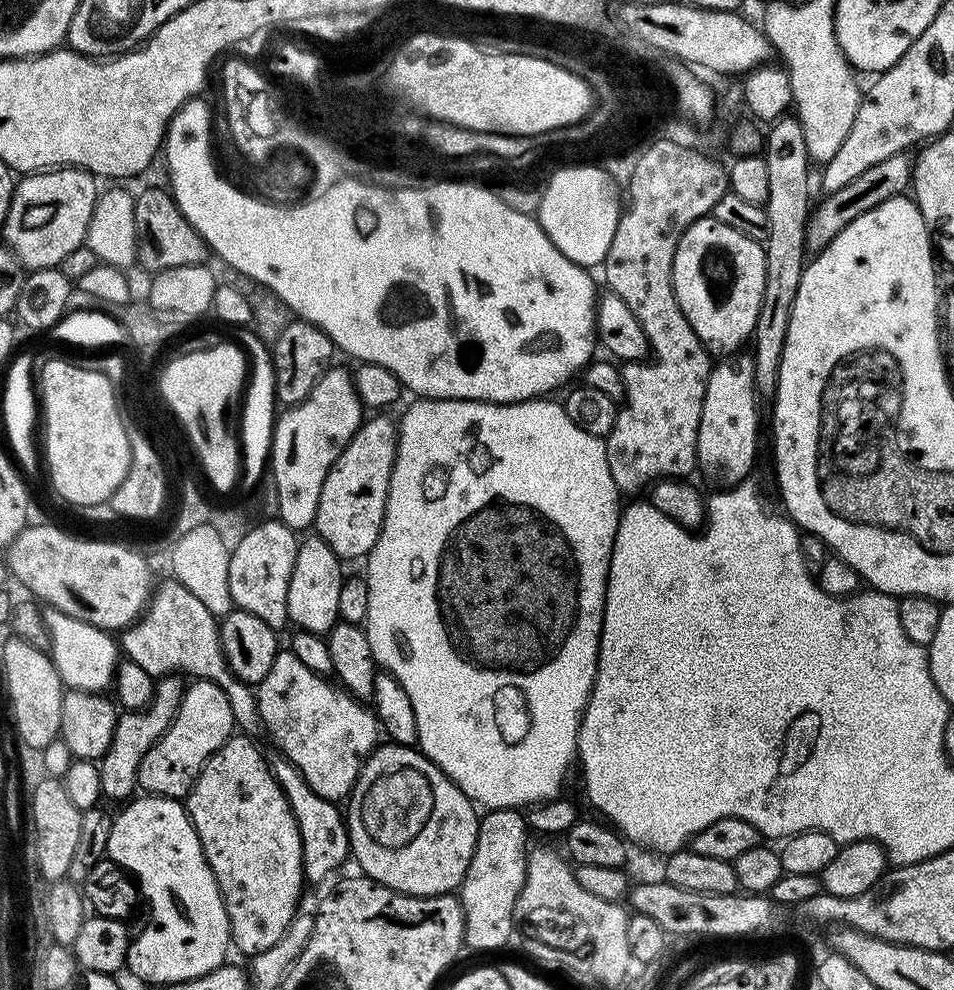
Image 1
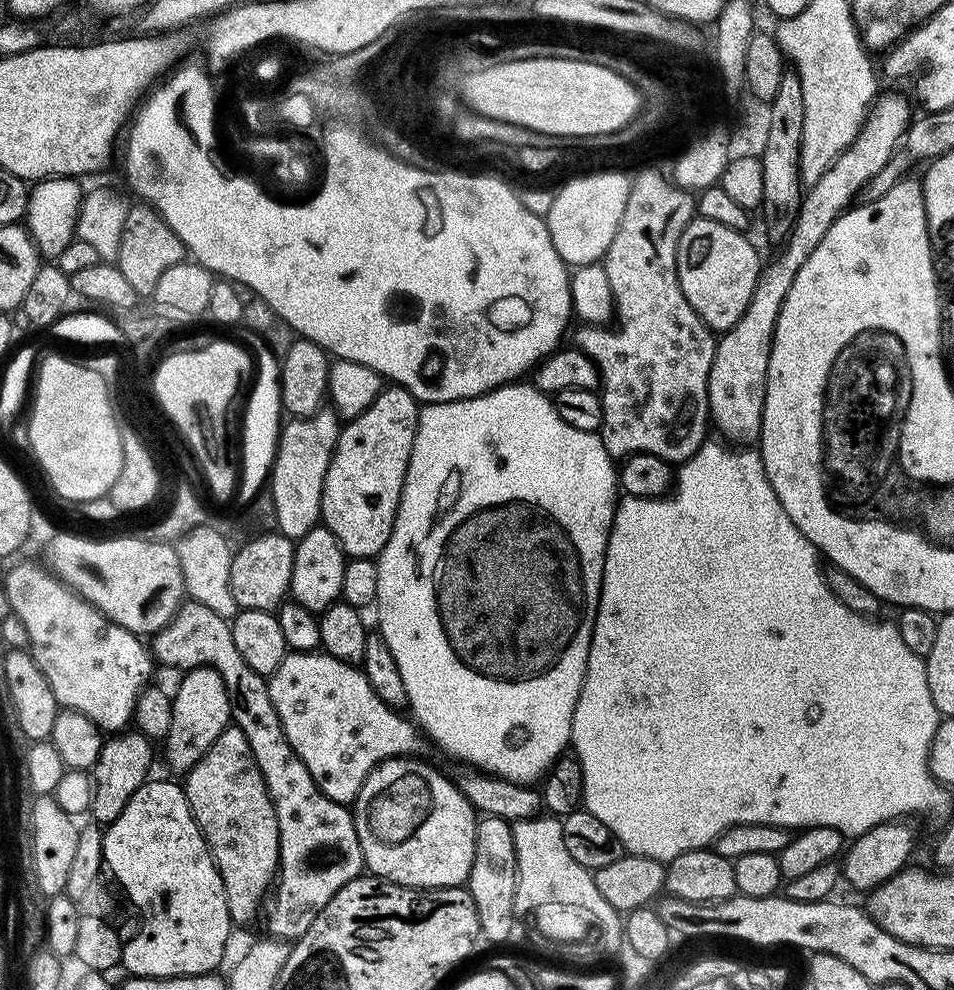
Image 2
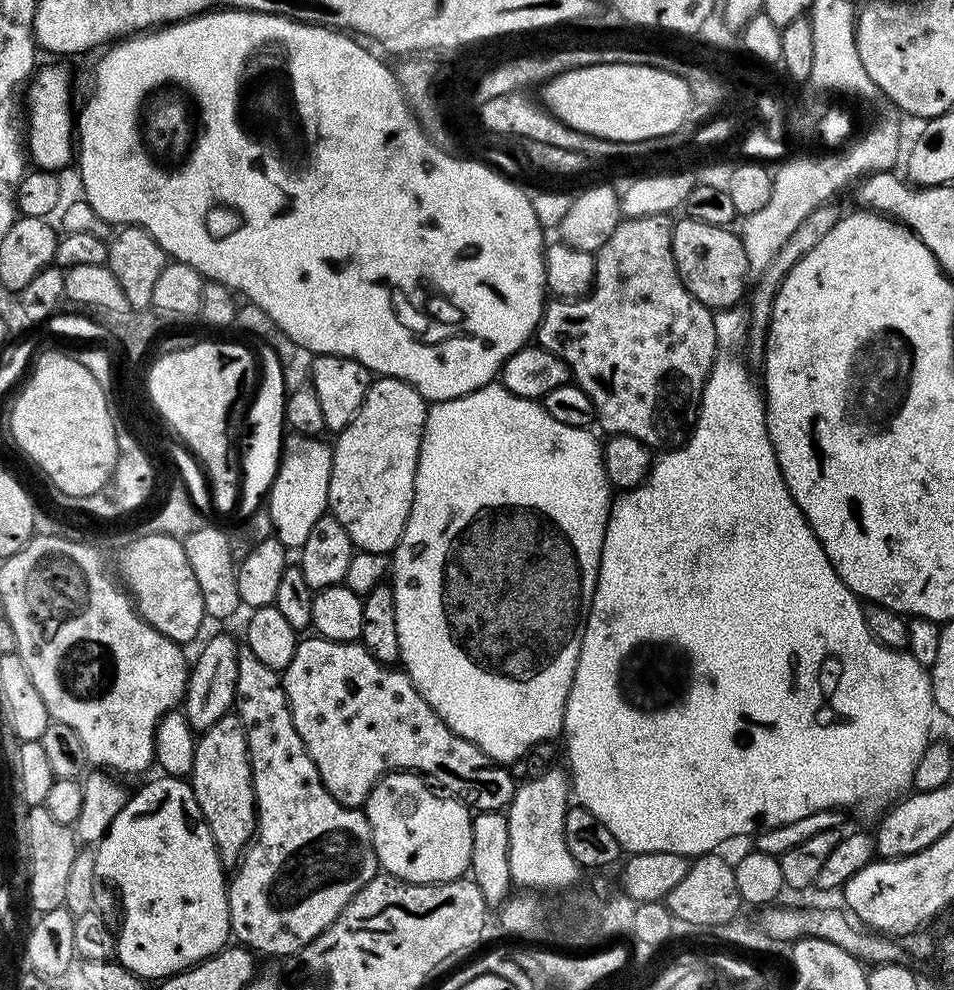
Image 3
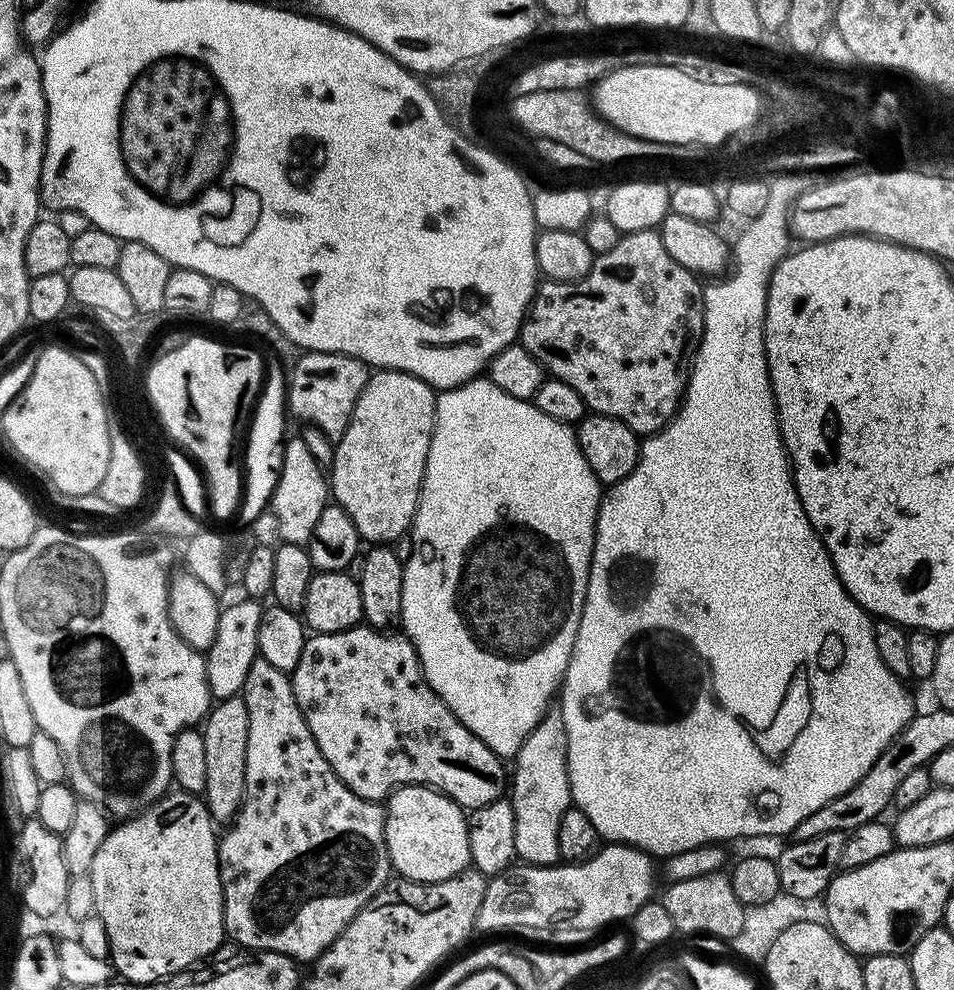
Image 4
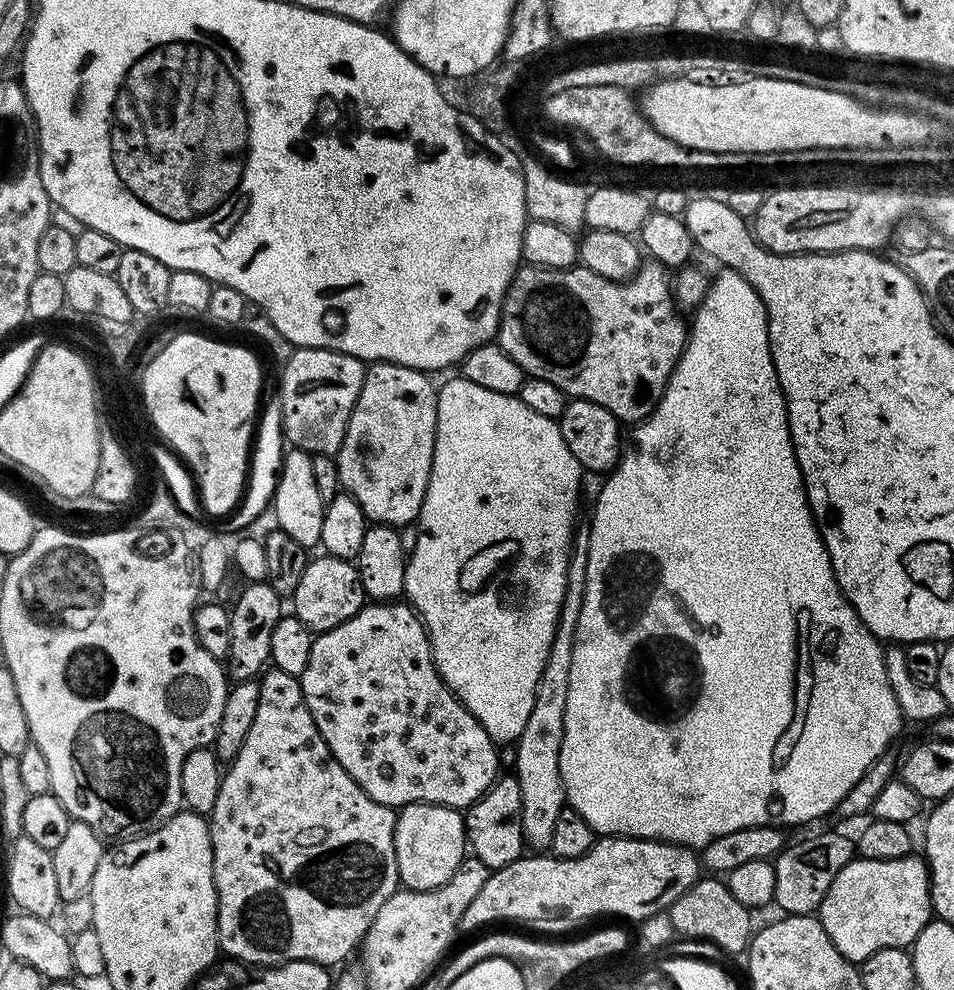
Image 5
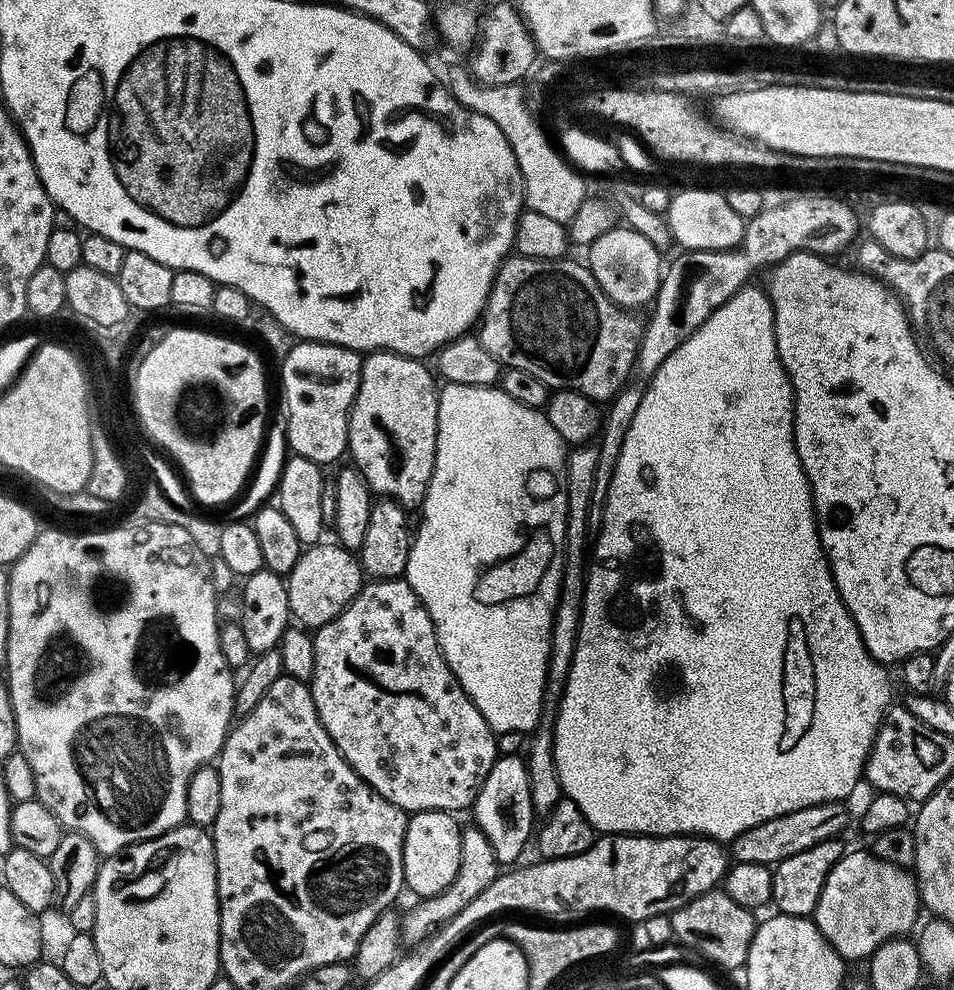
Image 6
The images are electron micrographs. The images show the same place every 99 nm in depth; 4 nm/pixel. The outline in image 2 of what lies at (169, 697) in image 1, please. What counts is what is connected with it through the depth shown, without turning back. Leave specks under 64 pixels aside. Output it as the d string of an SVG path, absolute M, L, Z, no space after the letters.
M128 730L105 739L104 745L100 747L96 764L90 769L92 777L90 816L95 823L107 826L115 822L118 814L126 810L126 802L130 802L136 791L150 779L151 772L148 771L152 768L152 748L153 741L137 730Z

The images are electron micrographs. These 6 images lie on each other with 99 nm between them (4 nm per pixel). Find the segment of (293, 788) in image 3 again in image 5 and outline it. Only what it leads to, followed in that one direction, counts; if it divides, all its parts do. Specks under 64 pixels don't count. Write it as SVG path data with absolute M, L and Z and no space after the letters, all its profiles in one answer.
M269 667L259 677L260 693L258 694L258 714L254 714L254 726L246 734L242 742L242 750L238 750L235 760L227 765L220 778L220 789L217 801L210 813L212 829L212 869L216 879L216 939L221 953L225 957L239 960L245 966L275 966L285 960L309 960L312 963L333 966L343 965L349 959L348 955L357 951L358 945L368 932L368 927L374 922L378 910L398 891L400 875L396 865L394 850L394 826L396 812L391 808L374 802L342 770L342 766L334 758L334 754L326 746L318 726L314 726L314 718L304 701L299 676L286 674L286 670Z

